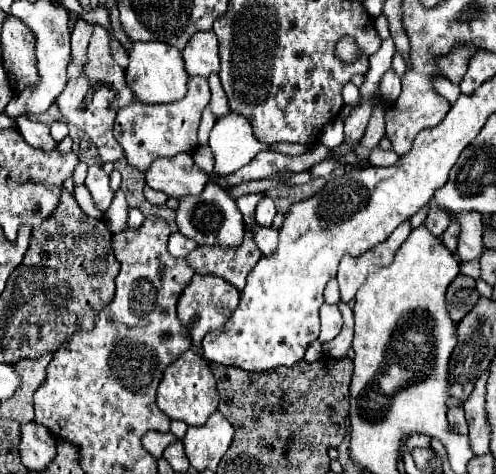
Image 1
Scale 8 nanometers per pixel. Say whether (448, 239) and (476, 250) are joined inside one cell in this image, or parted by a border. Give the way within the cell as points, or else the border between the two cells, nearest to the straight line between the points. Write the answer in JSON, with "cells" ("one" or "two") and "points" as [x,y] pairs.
{"cells":"two","points":[[452,219],[457,220],[457,222],[459,222],[460,224],[460,227],[462,228],[461,235],[459,236],[457,251],[455,254]]}

